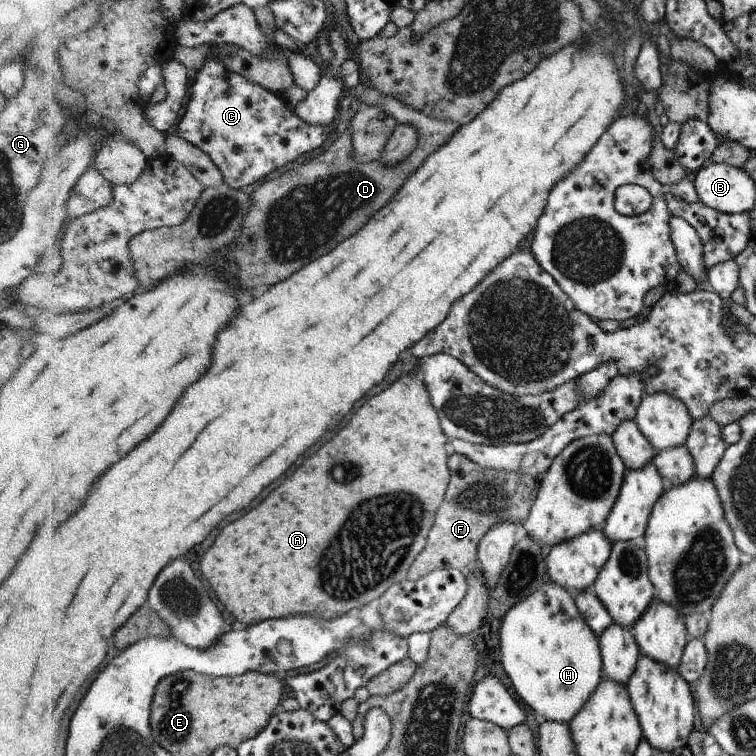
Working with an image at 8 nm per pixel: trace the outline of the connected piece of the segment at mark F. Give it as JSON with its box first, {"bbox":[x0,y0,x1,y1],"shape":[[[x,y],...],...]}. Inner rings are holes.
{"bbox":[407,453,539,581],"shape":[[[457,453],[448,460],[448,468],[452,478],[444,501],[437,511],[438,524],[433,524],[424,549],[416,556],[408,570],[407,579],[410,581],[418,581],[439,569],[459,570],[464,577],[470,577],[478,568],[477,548],[484,537],[500,520],[523,524],[536,499],[539,477],[530,469],[513,471],[507,475],[497,469],[483,468]],[[506,506],[510,506],[510,514],[504,514]]]}

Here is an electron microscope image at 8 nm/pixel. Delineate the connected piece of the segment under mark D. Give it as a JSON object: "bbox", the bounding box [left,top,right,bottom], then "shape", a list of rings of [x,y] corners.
{"bbox":[233,64,460,288],"shape":[[[361,64],[358,66],[361,82],[354,89],[350,89],[356,102],[380,107],[397,121],[397,125],[414,126],[418,133],[416,150],[409,159],[396,167],[382,165],[378,161],[358,163],[353,156],[352,128],[349,128],[320,156],[296,166],[294,170],[274,180],[268,180],[252,195],[252,211],[239,237],[238,246],[233,247],[244,286],[258,288],[284,282],[310,260],[324,256],[336,244],[356,234],[374,212],[386,206],[386,202],[402,186],[402,182],[406,182],[459,130],[460,125],[455,121],[428,117],[389,95],[381,94],[370,86],[364,67]]]}

